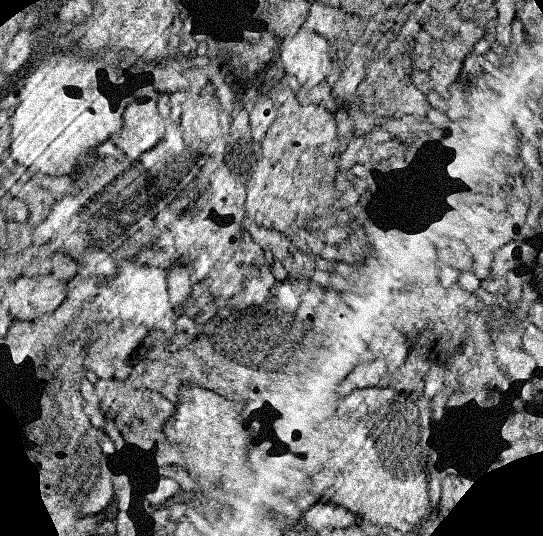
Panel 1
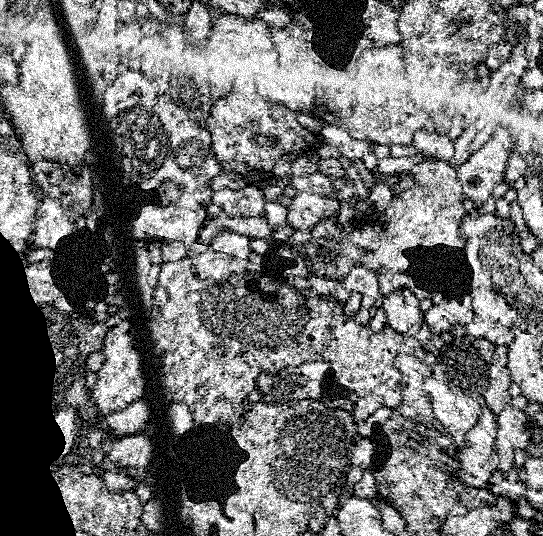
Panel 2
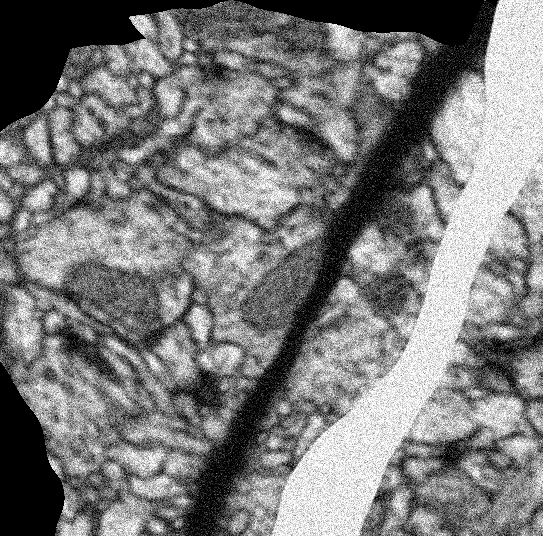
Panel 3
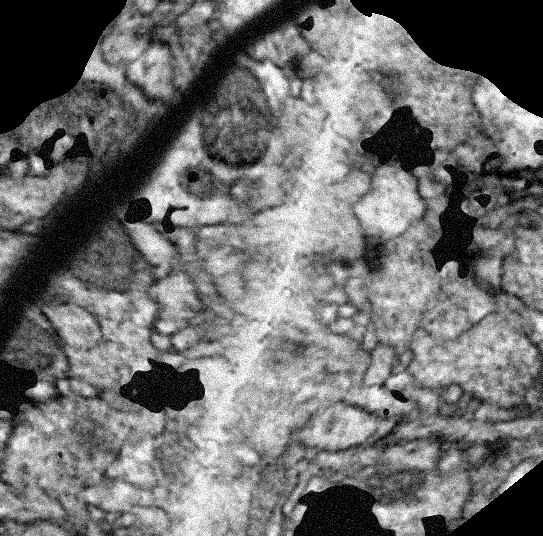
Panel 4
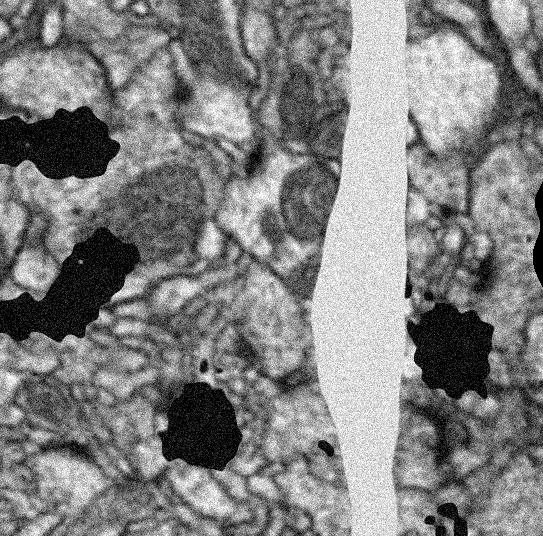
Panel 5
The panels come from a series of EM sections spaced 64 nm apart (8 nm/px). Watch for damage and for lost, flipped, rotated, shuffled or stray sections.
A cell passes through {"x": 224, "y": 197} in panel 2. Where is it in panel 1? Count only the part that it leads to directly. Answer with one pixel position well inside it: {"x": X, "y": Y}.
{"x": 313, "y": 244}

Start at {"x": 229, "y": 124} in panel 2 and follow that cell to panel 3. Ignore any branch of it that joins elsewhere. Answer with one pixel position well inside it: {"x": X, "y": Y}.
{"x": 352, "y": 364}

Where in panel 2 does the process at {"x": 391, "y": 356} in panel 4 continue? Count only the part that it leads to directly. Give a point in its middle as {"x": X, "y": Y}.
{"x": 439, "y": 145}

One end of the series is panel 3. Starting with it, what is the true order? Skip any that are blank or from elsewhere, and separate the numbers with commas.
3, 1, 5, 4, 2

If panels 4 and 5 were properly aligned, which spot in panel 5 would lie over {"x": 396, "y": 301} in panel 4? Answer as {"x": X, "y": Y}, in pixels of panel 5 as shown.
{"x": 288, "y": 421}

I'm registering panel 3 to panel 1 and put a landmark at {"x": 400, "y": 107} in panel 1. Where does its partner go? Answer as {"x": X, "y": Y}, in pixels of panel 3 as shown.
{"x": 421, "y": 509}

